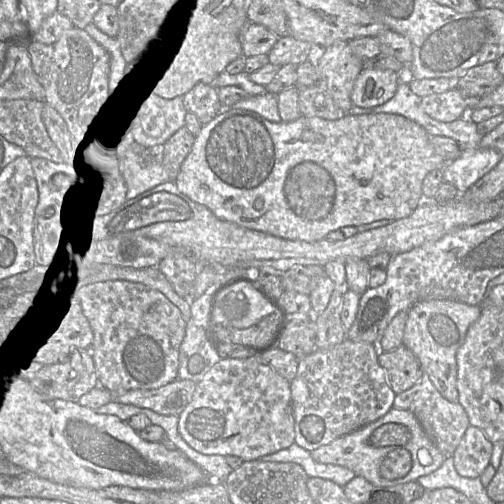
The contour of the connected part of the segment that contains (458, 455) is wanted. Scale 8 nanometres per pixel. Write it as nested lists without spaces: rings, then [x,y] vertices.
[[[469,426],[452,457],[457,473],[465,478],[479,478],[490,464],[493,444],[479,428]]]

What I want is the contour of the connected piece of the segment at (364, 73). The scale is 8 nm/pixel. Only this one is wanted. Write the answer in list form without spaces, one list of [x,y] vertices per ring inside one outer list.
[[[363,67],[351,93],[353,105],[374,108],[390,100],[397,90],[399,74],[393,70]]]

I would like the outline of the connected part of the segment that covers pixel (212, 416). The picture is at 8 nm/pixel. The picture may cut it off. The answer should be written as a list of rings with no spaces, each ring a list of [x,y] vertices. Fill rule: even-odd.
[[[261,355],[248,358],[222,358],[197,383],[191,401],[178,415],[178,429],[182,438],[196,451],[207,455],[235,455],[243,461],[256,460],[264,455],[272,454],[295,443],[294,404],[291,398],[290,382],[278,374],[271,366],[263,362]]]

